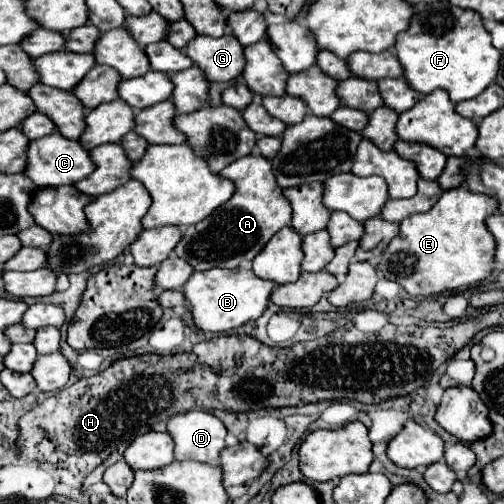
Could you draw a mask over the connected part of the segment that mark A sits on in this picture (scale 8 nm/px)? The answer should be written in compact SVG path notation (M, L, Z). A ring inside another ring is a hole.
M248 154L232 162L220 170L220 176L230 178L236 184L234 196L202 222L188 226L180 244L176 246L176 254L190 262L194 270L210 270L214 266L238 268L250 264L268 244L268 240L292 220L292 206L276 182L272 164L260 154Z

